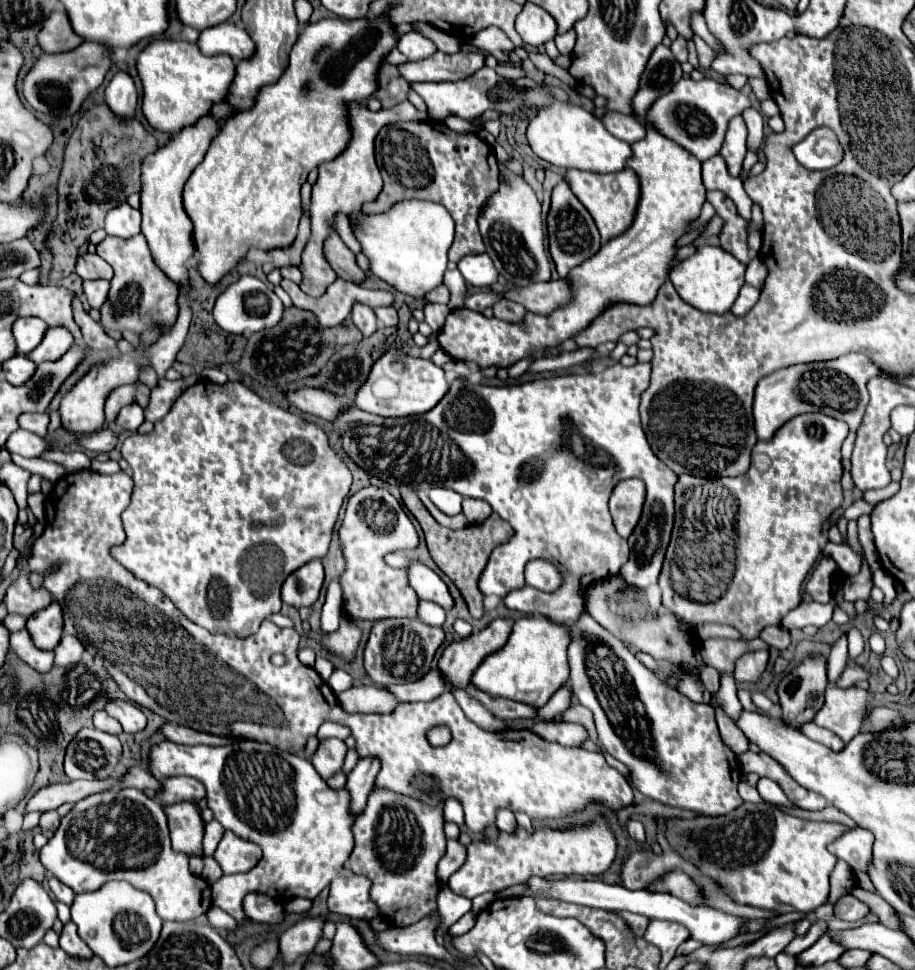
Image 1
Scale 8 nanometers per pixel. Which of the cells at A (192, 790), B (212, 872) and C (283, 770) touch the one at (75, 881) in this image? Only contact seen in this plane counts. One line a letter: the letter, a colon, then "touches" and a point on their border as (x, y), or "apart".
A: touches (160, 803)
B: touches (205, 879)
C: touches (211, 894)

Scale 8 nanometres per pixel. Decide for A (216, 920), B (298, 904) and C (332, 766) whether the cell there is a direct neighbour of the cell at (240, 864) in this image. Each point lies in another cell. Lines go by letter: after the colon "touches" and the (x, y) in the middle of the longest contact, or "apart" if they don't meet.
A: apart
B: apart
C: apart

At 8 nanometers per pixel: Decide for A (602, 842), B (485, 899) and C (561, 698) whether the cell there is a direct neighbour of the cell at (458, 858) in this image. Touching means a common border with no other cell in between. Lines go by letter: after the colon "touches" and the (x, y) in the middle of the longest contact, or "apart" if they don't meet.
A: touches (460, 866)
B: apart
C: apart

